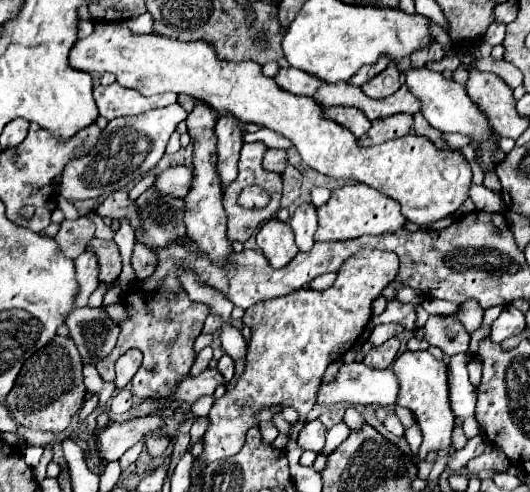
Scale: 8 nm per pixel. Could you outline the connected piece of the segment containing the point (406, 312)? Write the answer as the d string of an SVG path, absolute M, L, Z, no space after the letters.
M391 300L385 308L383 314L373 316L367 326L366 331L363 331L362 335L367 332L367 338L371 334L373 329L378 324L395 322L395 324L401 324L405 330L415 330L415 322L417 322L417 312L415 312L415 304L403 304L399 300Z

